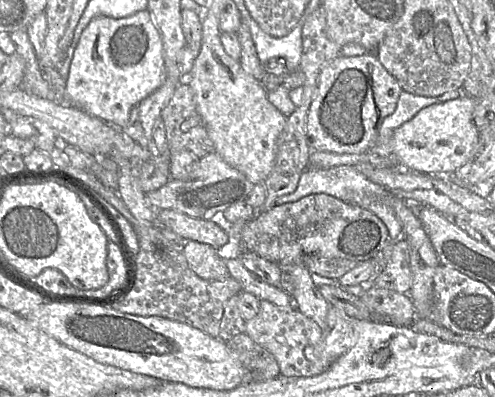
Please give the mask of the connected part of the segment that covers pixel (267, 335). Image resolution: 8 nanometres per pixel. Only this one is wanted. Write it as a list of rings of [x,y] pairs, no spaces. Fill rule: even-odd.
[[[266,300],[259,302],[257,315],[246,321],[245,334],[274,356],[280,376],[312,377],[323,373],[327,367],[315,360],[313,355],[313,350],[322,337],[322,327],[297,309],[279,308]]]

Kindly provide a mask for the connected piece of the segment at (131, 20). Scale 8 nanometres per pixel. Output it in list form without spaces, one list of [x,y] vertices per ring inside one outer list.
[[[148,9],[125,18],[96,16],[83,30],[74,49],[66,96],[71,105],[124,128],[132,109],[158,90],[165,78],[163,41]]]

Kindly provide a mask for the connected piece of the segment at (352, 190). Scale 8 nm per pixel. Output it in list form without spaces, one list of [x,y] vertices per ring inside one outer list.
[[[337,166],[328,169],[308,168],[301,175],[296,190],[291,194],[277,198],[274,201],[274,205],[296,202],[303,197],[314,194],[326,194],[363,208],[369,208],[371,203],[380,203],[377,201],[388,201],[393,199],[394,196],[380,185],[368,180],[359,169],[353,166]]]

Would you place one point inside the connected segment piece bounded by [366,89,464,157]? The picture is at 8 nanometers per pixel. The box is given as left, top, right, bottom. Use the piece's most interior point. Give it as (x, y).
(408, 105)

